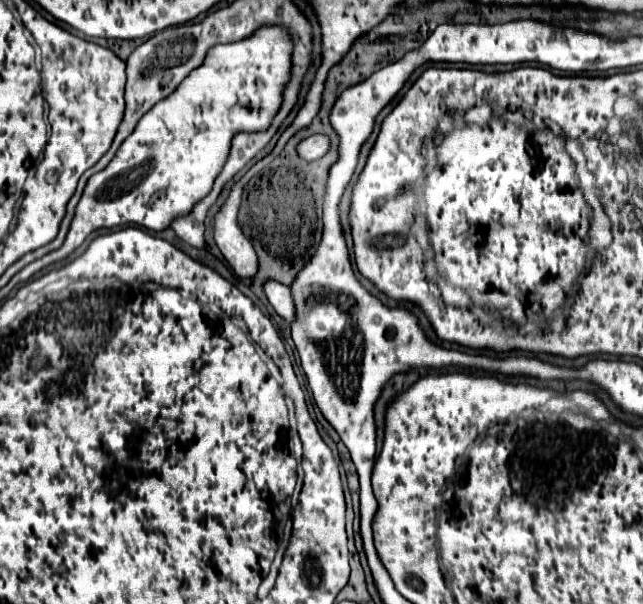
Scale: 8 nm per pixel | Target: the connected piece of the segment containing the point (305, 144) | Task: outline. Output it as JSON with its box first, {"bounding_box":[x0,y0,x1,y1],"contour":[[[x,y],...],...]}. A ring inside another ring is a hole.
{"bounding_box":[297,134,329,160],"contour":[[[313,134],[305,140],[299,142],[297,146],[297,154],[303,158],[303,160],[319,160],[321,156],[325,156],[325,152],[329,150],[329,138],[327,136],[321,136],[321,134]]]}

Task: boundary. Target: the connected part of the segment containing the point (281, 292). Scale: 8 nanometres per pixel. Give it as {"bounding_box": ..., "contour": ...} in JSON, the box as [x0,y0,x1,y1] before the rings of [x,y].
{"bounding_box":[263,280,295,322],"contour":[[[265,280],[263,292],[265,292],[269,304],[275,308],[275,312],[291,322],[293,314],[295,314],[295,308],[293,308],[293,300],[291,300],[291,294],[289,294],[289,288],[285,284],[281,284],[281,282]]]}

